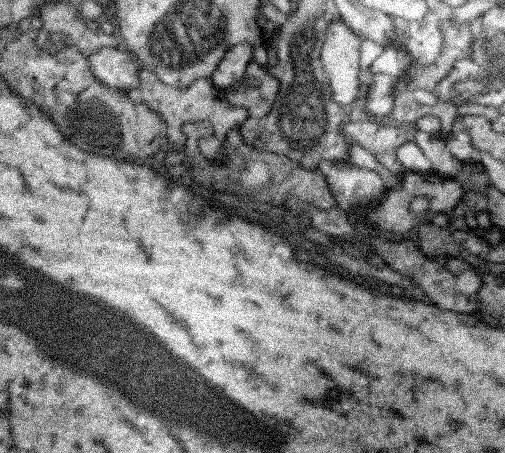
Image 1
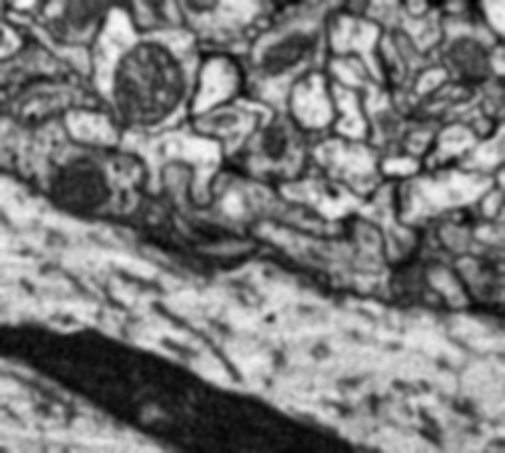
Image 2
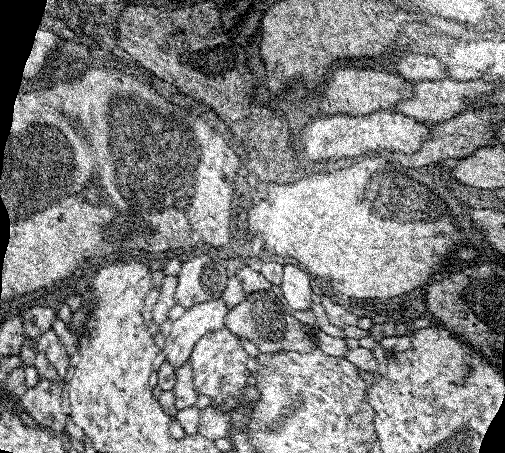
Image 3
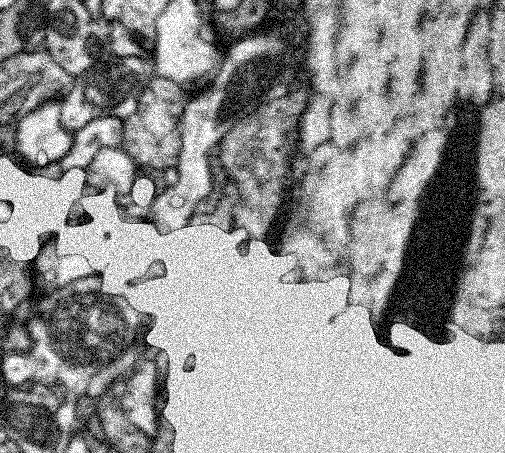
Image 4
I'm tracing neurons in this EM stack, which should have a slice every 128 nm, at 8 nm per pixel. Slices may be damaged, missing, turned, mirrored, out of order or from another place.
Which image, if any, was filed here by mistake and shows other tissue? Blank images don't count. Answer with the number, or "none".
3

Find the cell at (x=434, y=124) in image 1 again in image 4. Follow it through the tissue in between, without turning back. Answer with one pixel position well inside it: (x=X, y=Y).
(x=123, y=43)

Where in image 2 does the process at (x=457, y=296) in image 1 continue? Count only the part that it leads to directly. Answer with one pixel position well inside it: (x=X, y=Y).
(x=440, y=280)

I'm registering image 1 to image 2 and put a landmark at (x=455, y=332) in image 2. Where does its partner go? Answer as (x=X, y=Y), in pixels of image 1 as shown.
(x=430, y=336)

